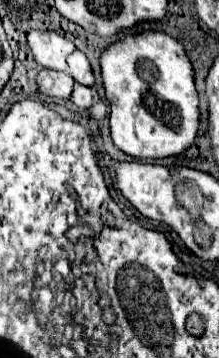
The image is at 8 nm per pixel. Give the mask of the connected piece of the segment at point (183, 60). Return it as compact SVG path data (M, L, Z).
M144 31L136 37L126 37L124 41L110 45L100 57L100 65L106 99L110 103L110 133L120 151L134 159L164 159L178 157L192 147L198 135L200 109L194 87L194 69L182 43L160 31Z

